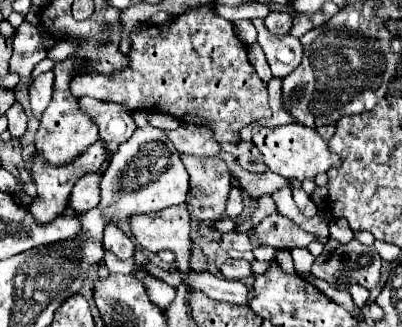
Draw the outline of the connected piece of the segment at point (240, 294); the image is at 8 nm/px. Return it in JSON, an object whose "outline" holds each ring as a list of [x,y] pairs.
{"outline":[[[147,264],[147,270],[159,278],[163,278],[167,284],[171,286],[179,286],[181,282],[185,282],[189,288],[197,288],[201,292],[205,292],[209,298],[217,298],[217,300],[225,300],[231,304],[249,304],[249,288],[239,282],[239,280],[225,280],[221,276],[213,276],[209,272],[203,274],[195,274],[195,272],[187,272],[187,274],[179,274],[179,272],[167,272],[157,268],[155,264]]]}

